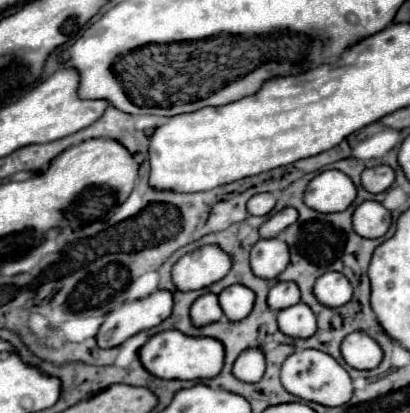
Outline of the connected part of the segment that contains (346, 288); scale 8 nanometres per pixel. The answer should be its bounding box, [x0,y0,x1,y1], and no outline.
[313,272,353,308]

